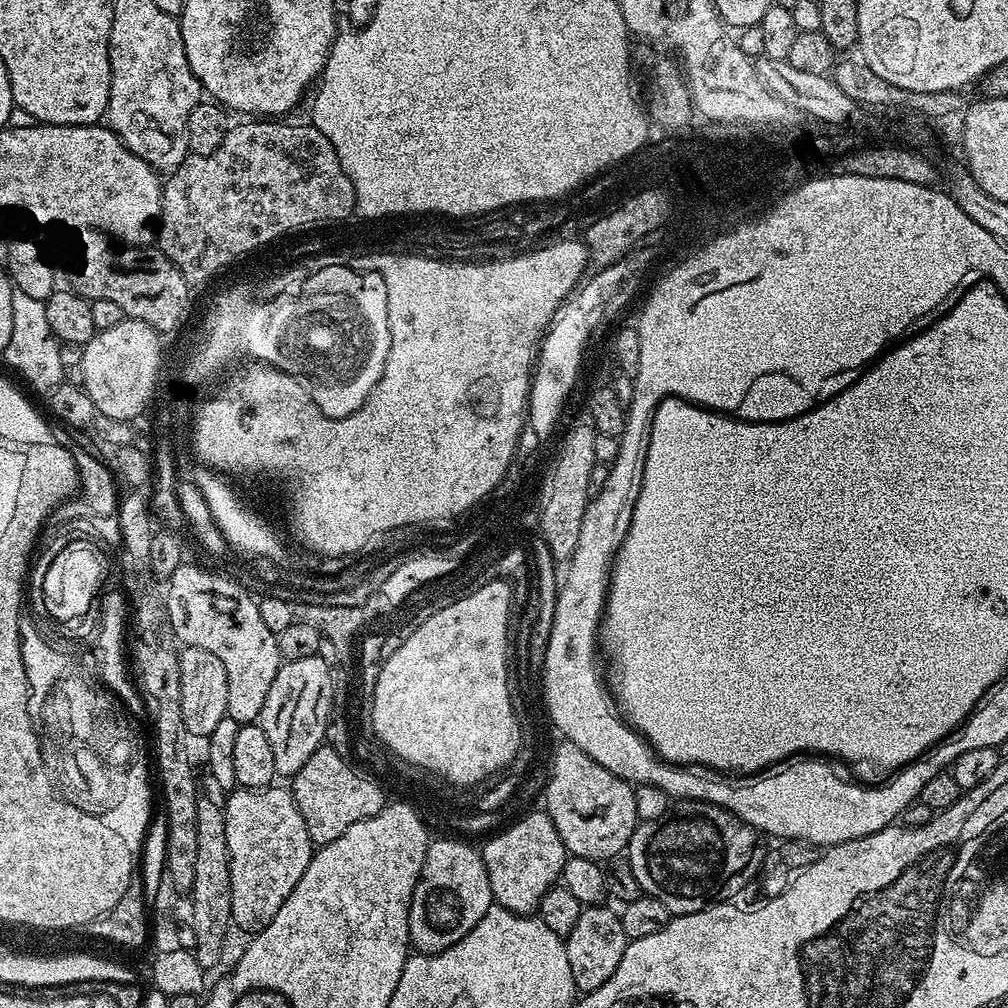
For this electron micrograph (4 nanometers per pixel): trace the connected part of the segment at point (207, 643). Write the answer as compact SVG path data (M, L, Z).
M183 562L180 564L172 577L166 582L166 588L168 588L168 608L166 607L166 623L171 631L171 635L175 637L181 645L184 646L198 646L202 650L210 650L210 654L222 661L222 695L226 698L226 706L228 707L228 716L234 718L234 722L239 724L250 724L259 721L262 714L262 706L266 706L266 694L270 694L270 686L274 686L274 678L278 674L278 670L281 666L280 651L278 650L278 642L276 641L276 633L272 632L262 623L262 614L260 613L260 605L252 596L246 598L241 595L240 589L234 586L234 582L228 574L222 574L219 576L216 572L207 572L204 568L199 568L196 564L189 564L189 562Z

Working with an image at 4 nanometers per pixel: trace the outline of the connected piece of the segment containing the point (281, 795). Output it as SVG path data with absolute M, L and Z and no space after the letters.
M237 787L227 793L227 803L223 807L230 854L230 899L233 903L231 923L247 934L261 932L272 921L274 914L282 910L282 902L290 898L290 890L294 890L294 886L298 886L298 878L306 874L306 866L310 866L314 851L306 822L302 822L302 814L298 814L298 806L291 791L287 787L276 787Z

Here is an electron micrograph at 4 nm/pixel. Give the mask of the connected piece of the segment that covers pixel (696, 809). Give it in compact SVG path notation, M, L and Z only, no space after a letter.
M697 800L673 803L670 812L663 820L639 821L626 849L628 865L634 870L643 895L658 898L672 916L685 916L717 902L731 901L755 876L757 879L766 855L765 841L761 833L742 822L742 818L722 806Z

